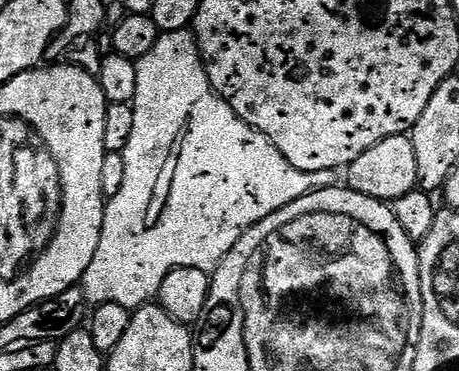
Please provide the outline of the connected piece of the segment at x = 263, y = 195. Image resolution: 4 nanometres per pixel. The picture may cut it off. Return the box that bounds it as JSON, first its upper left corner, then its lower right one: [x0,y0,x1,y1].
[81,30,341,309]

